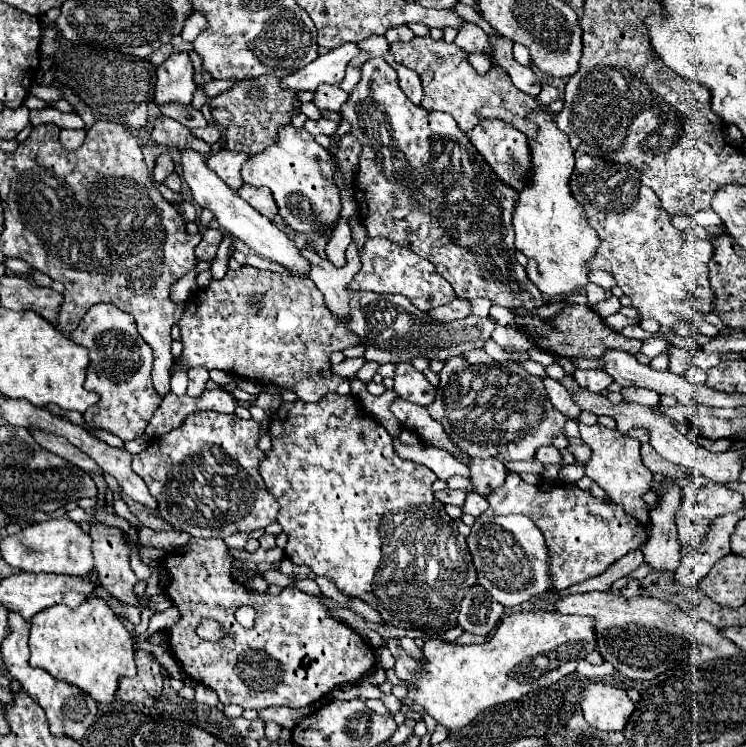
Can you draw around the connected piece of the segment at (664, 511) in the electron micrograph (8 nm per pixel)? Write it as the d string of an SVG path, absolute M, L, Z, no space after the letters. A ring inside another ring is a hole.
M666 483L664 487L664 497L658 505L660 509L656 507L650 513L652 537L642 549L644 563L650 565L654 573L674 573L682 559L674 525L674 513L680 507L680 489L674 483Z

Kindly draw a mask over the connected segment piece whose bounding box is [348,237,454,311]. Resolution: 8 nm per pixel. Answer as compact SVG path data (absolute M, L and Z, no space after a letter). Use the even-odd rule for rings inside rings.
M384 237L368 239L362 247L362 269L356 273L352 285L348 289L356 291L374 291L374 293L400 293L412 301L414 307L420 311L434 309L440 305L446 305L454 301L454 289L450 283L436 273L436 269L430 265L428 259L412 253L410 249L404 249Z

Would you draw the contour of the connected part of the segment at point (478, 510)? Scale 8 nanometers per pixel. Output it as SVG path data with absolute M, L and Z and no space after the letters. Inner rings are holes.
M468 493L466 503L464 503L464 507L462 507L464 513L474 515L474 517L480 517L486 509L488 509L488 501L486 501L484 497L480 497L478 493Z

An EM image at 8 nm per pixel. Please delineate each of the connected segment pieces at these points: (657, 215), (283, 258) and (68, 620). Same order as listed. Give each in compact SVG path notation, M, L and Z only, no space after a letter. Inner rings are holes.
M574 153L576 165L572 173L572 193L586 211L586 221L600 235L600 249L588 263L590 269L610 271L618 287L630 297L630 305L642 319L656 319L668 347L652 359L652 369L666 371L670 359L670 335L680 319L694 319L714 313L716 295L710 287L710 271L704 263L688 263L676 251L682 245L682 231L670 223L660 199L652 189L642 185L640 173L630 165L616 165L584 153Z
M180 149L180 155L182 155L180 157L180 163L182 163L182 171L184 171L184 181L192 189L192 199L196 201L198 207L212 211L212 215L216 217L216 221L220 223L220 227L226 233L230 233L232 237L236 237L242 243L246 243L260 257L266 257L266 259L270 259L270 261L274 261L278 265L284 265L294 275L308 277L310 263L300 255L298 247L294 245L292 239L286 237L286 233L282 233L272 221L268 221L264 215L260 215L244 199L240 199L236 195L236 191L232 191L214 171L210 171L206 167L206 159L204 159L202 153L198 153L194 149Z
M90 597L76 611L70 611L66 605L54 605L50 609L44 609L36 617L32 617L28 647L30 647L28 663L32 667L46 669L52 677L80 687L96 703L102 703L102 705L112 703L112 699L114 699L114 695L118 691L120 677L134 677L136 675L134 639L132 639L130 631L124 627L124 623L106 605L106 601L98 599L98 597Z

